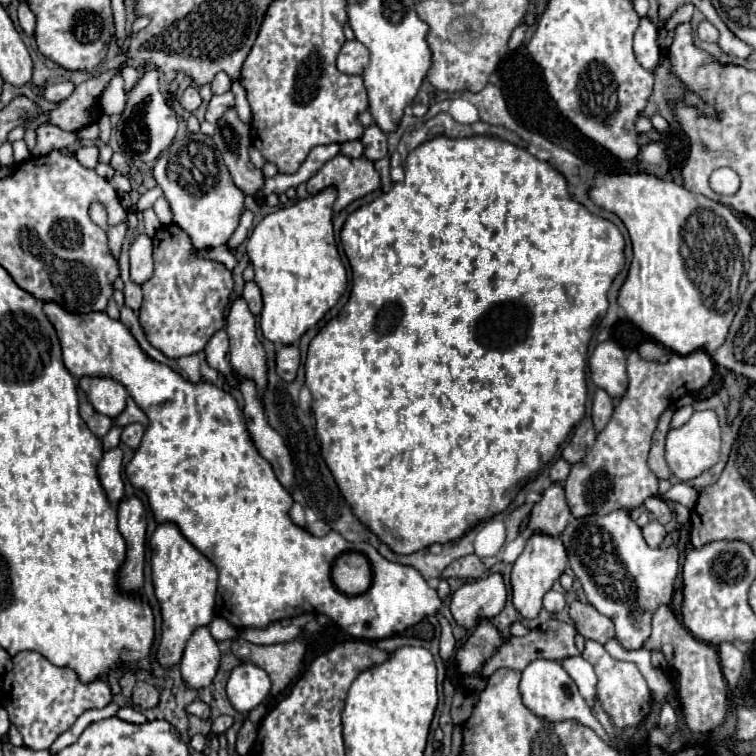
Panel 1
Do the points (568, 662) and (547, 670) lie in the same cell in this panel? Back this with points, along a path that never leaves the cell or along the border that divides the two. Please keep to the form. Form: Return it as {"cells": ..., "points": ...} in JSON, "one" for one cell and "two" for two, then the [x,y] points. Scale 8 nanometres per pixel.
{"cells":"two","points":[[559,662],[559,665],[567,671],[571,679],[577,684],[579,693],[581,693],[583,699],[591,707]]}

